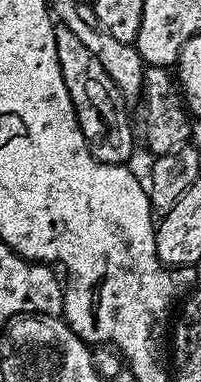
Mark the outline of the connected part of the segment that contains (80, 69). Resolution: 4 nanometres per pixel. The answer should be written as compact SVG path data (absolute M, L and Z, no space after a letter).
M55 24L54 38L64 87L68 87L68 95L74 104L86 146L90 148L90 154L97 161L103 161L109 165L126 165L129 157L134 153L136 129L135 126L134 129L130 126L130 117L126 114L128 105L122 92L108 75L108 71L104 71L104 67L96 63L88 47L84 47L84 43L80 43L80 39L76 39L76 35L68 31L68 27Z

